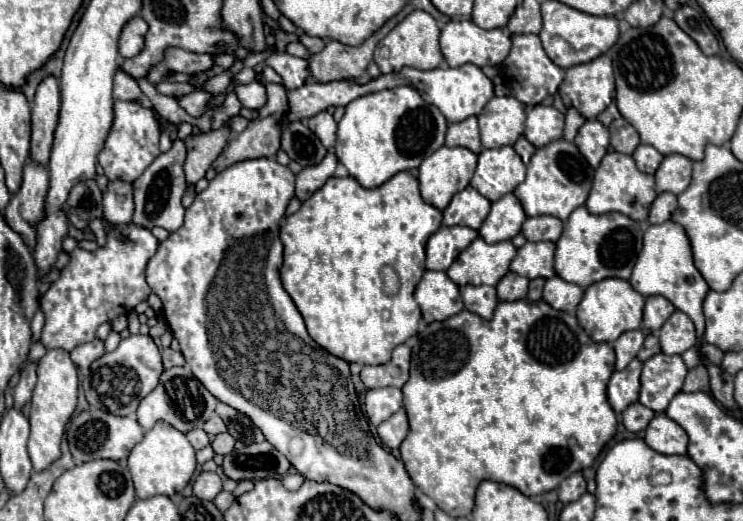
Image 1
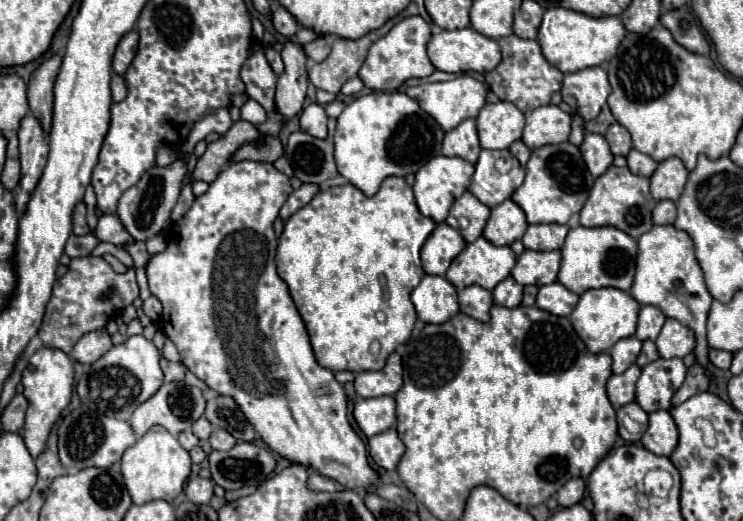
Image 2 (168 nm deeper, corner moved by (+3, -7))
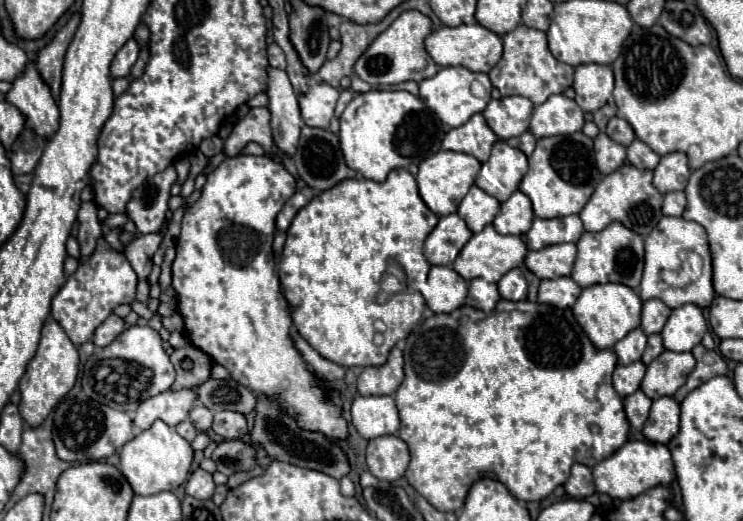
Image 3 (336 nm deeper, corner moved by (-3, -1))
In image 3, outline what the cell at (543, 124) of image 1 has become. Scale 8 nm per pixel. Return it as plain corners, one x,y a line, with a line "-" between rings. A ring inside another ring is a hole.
551,95
545,103
535,107
531,117
531,133
537,139
549,135
569,135
581,131
583,123
583,111
573,99
565,95

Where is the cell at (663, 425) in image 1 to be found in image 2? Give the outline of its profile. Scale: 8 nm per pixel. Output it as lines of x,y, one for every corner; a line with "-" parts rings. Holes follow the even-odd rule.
657,411
649,415
649,427
643,435
643,447
655,455
669,457
677,447
677,427
667,411

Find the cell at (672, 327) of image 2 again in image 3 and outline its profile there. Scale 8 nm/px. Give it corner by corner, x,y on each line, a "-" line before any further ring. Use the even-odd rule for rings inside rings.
687,303
671,311
671,317
661,331
661,339
669,351
691,351
701,343
705,331
707,321
703,311
697,305

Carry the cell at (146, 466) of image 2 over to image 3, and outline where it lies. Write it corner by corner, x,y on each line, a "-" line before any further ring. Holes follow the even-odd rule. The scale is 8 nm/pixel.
155,421
147,431
135,435
121,447
119,459
119,471
129,481
135,495
153,495
161,491
175,491
189,479
193,449
173,427
163,421

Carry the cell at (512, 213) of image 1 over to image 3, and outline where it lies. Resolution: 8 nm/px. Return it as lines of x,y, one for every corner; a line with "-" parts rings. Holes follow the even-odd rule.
515,191
505,203
501,203
501,211
493,221
493,227
503,235
523,235
529,231
533,219
531,201
527,195

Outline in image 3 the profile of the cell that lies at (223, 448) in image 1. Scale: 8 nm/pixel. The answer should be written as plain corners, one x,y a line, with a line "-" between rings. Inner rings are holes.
219,411
213,417
213,431
225,439
239,439
239,437
245,437
249,429
243,413

